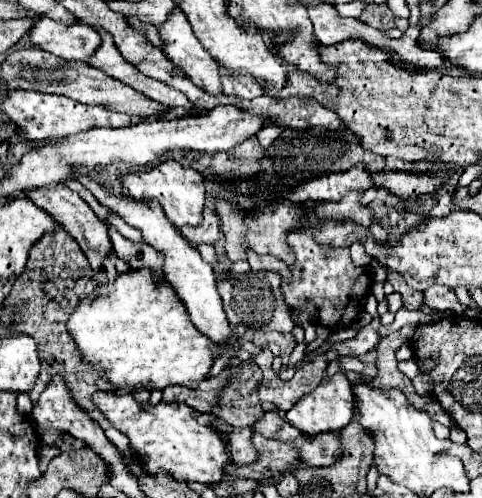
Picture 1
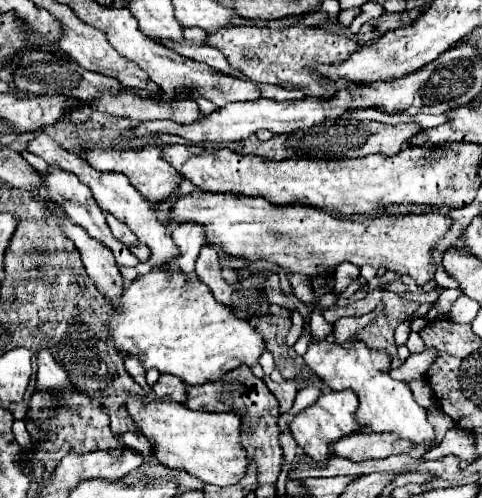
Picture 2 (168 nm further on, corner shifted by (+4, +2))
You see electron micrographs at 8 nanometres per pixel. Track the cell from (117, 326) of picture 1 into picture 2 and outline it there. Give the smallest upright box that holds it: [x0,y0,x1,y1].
[106,269,266,385]

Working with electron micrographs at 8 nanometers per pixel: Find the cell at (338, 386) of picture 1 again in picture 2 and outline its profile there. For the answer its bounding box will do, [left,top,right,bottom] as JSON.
[290,391,364,465]

